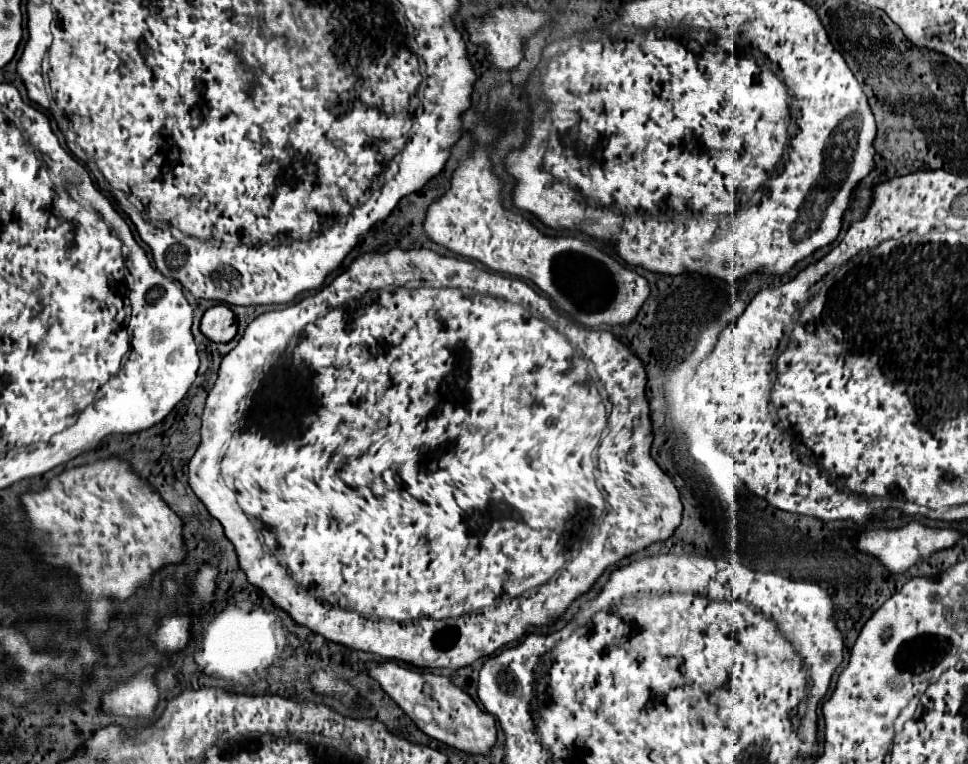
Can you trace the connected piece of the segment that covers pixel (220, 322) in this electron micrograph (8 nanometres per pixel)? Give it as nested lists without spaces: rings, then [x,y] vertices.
[[[217,304],[203,314],[201,332],[213,342],[229,342],[237,334],[235,314],[225,306]]]

